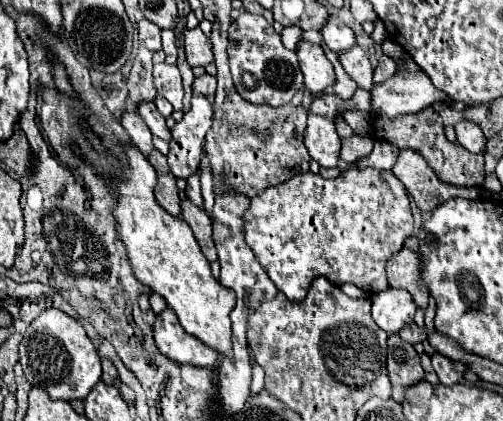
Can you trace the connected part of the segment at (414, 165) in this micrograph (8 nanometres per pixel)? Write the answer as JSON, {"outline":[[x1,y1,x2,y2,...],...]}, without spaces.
{"outline":[[400,150,392,174,404,184,420,212,430,212,450,198,482,198,480,188,458,188,438,182,434,172,426,166,426,160,420,154,414,154,414,150]]}

